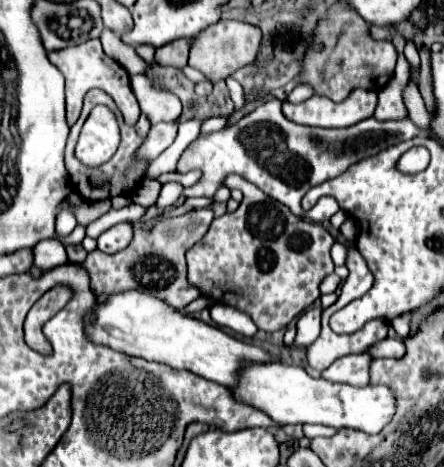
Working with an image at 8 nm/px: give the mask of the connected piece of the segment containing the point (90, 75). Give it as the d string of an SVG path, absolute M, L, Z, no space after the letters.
M92 38L80 46L68 46L62 50L52 50L52 52L48 52L48 58L50 58L50 62L54 62L54 66L58 66L58 70L66 78L66 122L68 122L68 126L72 126L78 120L80 110L82 110L82 100L84 100L86 92L92 88L104 90L116 102L126 124L134 126L138 122L140 106L138 106L138 100L130 88L128 72L116 60L106 56L98 38Z

